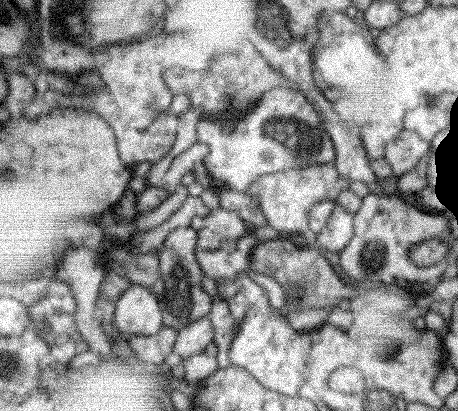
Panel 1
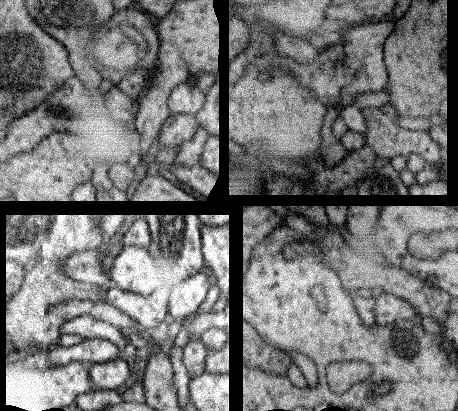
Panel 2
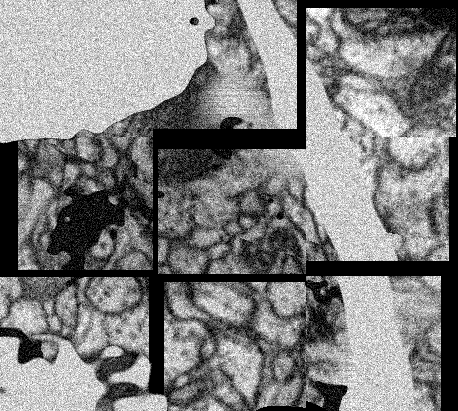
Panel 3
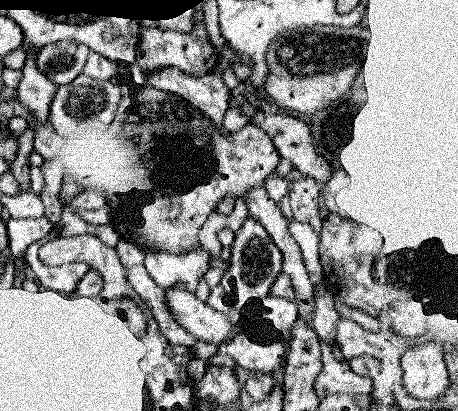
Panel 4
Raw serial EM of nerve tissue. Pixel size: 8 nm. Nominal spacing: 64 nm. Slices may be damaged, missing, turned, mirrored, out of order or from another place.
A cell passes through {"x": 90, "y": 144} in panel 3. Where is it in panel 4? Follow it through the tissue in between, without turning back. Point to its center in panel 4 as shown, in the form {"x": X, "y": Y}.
{"x": 37, "y": 182}

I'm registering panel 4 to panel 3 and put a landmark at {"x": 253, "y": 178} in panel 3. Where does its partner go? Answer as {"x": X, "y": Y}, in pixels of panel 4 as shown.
{"x": 233, "y": 188}

